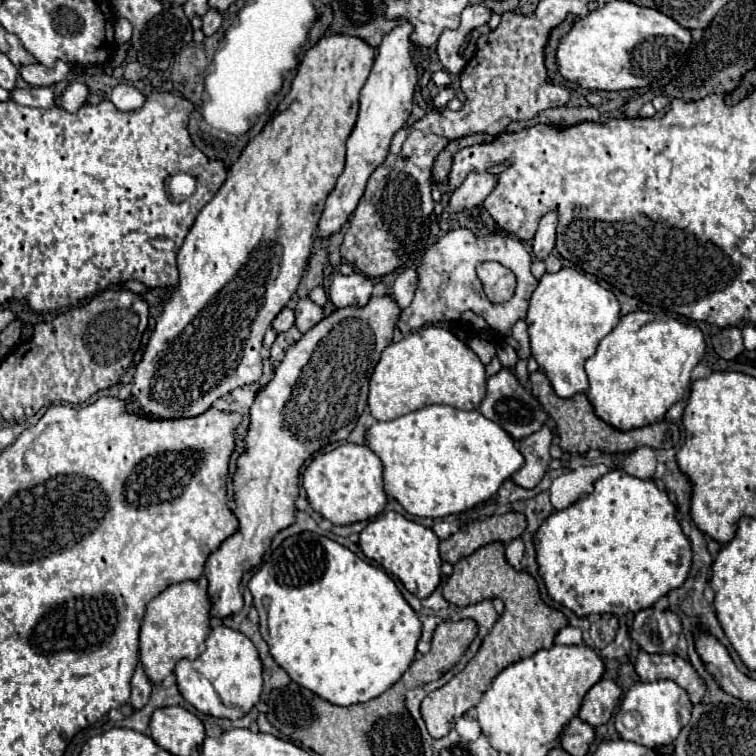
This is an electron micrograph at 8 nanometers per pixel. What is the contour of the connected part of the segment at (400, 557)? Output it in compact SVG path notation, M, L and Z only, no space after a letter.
M384 513L376 521L370 521L364 531L360 533L360 549L362 553L384 567L390 575L398 577L402 585L416 597L424 599L428 597L440 583L440 565L442 559L438 555L438 543L440 539L432 533L432 529L418 525L414 521L408 521L400 513Z

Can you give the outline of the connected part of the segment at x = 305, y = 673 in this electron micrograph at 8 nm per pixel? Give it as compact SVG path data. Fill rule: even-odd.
M300 533L300 535L292 535L288 539L284 539L270 555L270 559L266 563L260 565L260 569L252 575L252 579L248 581L248 589L254 597L254 607L260 615L260 633L262 633L262 639L268 643L270 647L270 655L274 657L274 661L290 675L290 679L294 683L298 683L300 687L304 689L310 689L312 693L316 693L318 697L330 701L332 705L338 705L338 707L348 707L348 705L356 705L356 703L366 703L378 695L382 695L388 687L392 687L402 675L404 671L410 667L412 659L414 659L414 653L416 653L416 643L420 639L420 629L422 629L422 623L420 619L416 617L414 609L404 601L402 593L398 591L396 583L392 581L390 575L384 573L384 569L380 567L374 567L370 565L368 561L362 561L360 557L356 557L350 549L342 547L340 543L328 539L328 537L322 537L318 533Z

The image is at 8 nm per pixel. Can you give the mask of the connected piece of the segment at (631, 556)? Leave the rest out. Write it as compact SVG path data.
M620 469L606 473L594 483L590 495L578 499L568 509L554 511L534 535L538 573L544 579L548 595L578 617L592 613L622 617L652 607L660 597L680 587L690 573L690 541L674 519L674 511L674 503L652 481L632 477Z

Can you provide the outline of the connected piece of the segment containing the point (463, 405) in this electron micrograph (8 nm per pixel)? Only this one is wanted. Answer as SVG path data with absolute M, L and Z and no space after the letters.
M422 327L382 351L370 377L368 409L376 421L392 421L434 403L474 411L480 407L484 391L486 373L480 359L450 331Z

